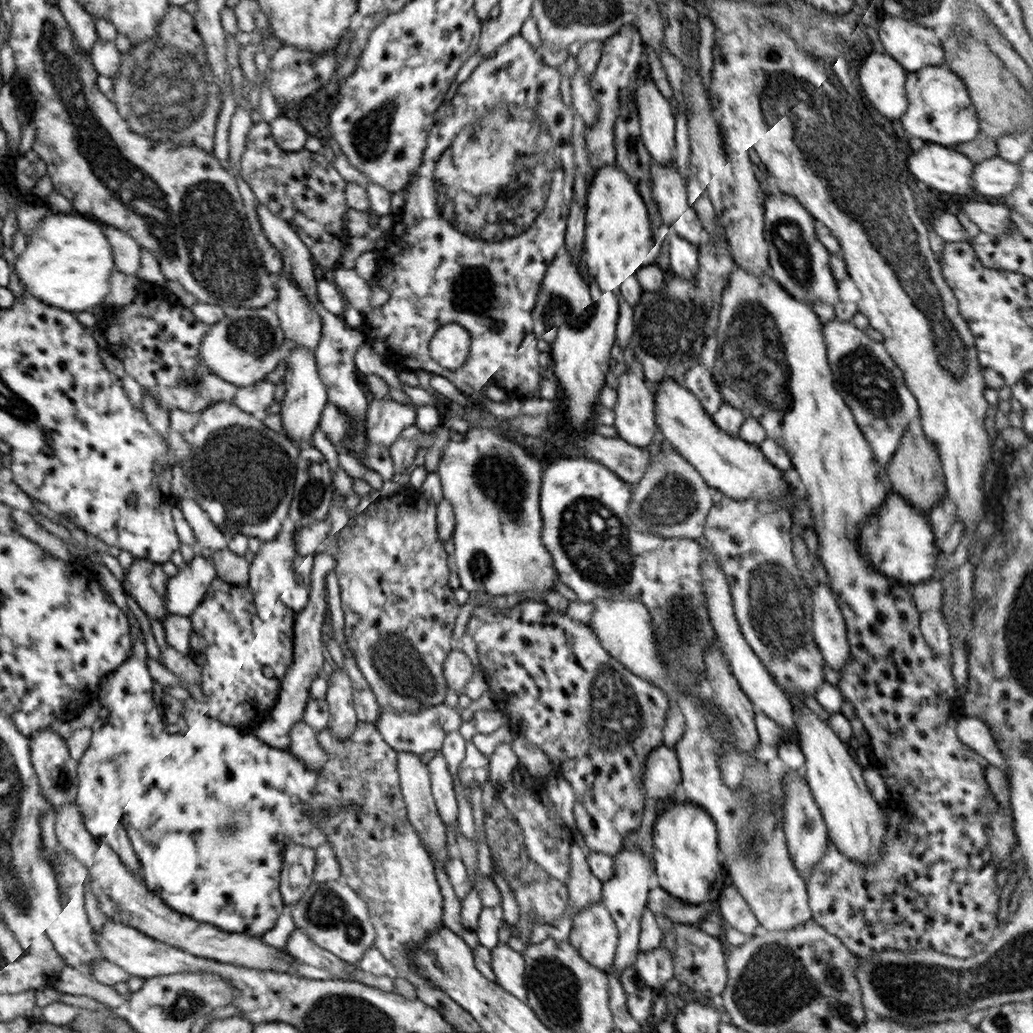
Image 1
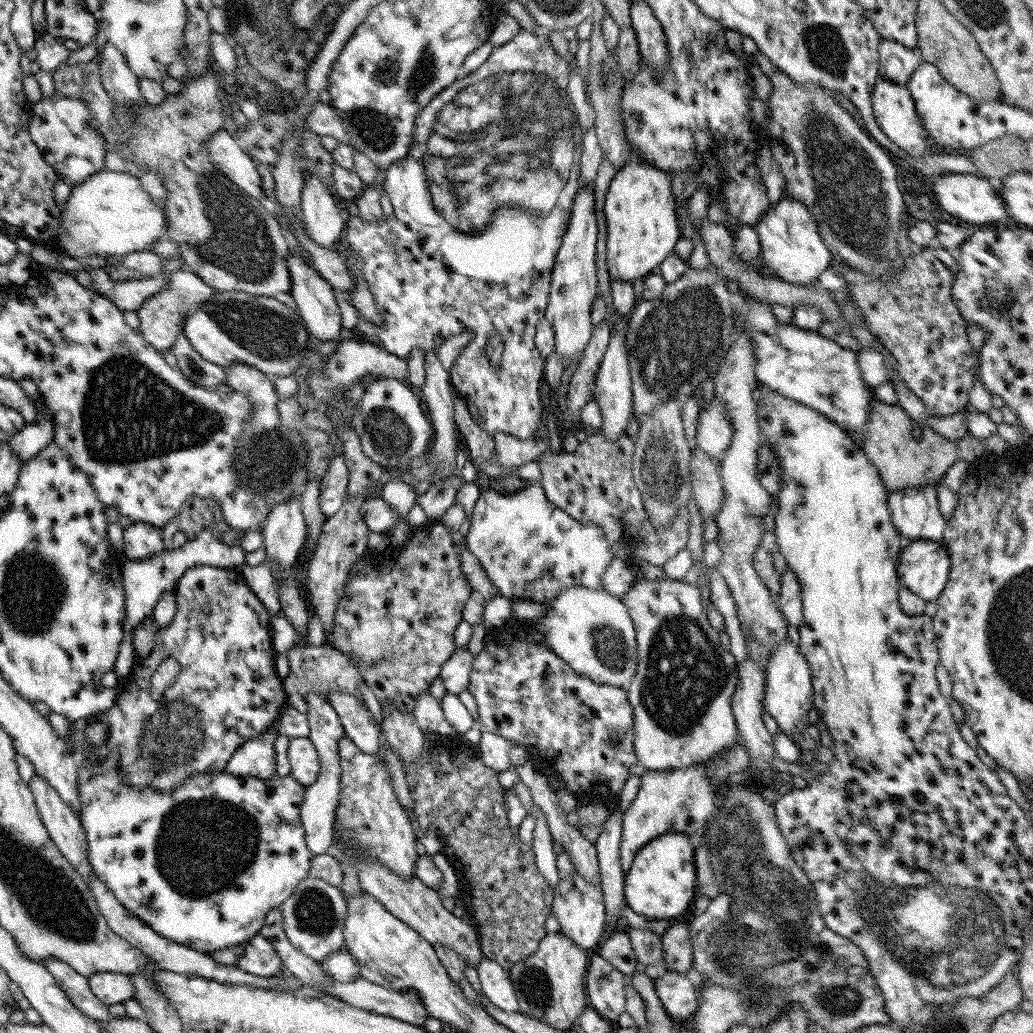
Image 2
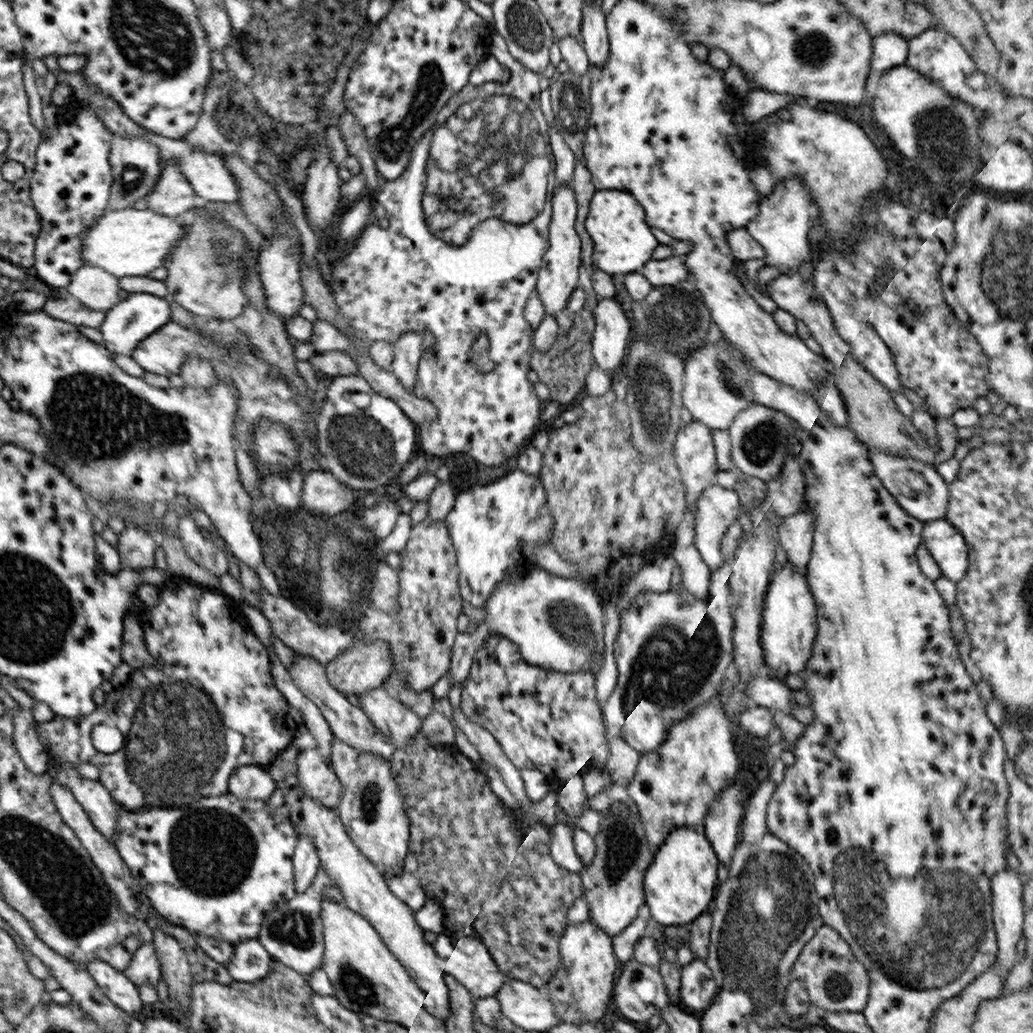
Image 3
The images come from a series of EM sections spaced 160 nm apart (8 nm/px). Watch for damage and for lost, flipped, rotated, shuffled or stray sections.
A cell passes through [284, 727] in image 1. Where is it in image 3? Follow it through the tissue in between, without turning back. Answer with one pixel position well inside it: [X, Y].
[252, 783]

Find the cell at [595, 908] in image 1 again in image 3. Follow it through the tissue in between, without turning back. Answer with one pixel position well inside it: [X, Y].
[614, 886]

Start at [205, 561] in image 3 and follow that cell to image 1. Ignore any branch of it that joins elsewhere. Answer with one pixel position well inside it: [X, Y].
[184, 592]

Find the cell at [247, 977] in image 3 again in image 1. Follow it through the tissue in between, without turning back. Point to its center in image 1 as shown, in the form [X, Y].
[299, 944]

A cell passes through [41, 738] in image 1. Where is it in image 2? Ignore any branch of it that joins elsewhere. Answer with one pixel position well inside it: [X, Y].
[63, 826]

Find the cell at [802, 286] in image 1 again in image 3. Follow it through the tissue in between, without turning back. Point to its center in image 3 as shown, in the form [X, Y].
[781, 231]

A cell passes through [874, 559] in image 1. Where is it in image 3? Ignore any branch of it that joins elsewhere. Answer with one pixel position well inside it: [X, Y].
[942, 538]

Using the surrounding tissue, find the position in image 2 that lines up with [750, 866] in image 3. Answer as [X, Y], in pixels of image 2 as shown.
[739, 873]

